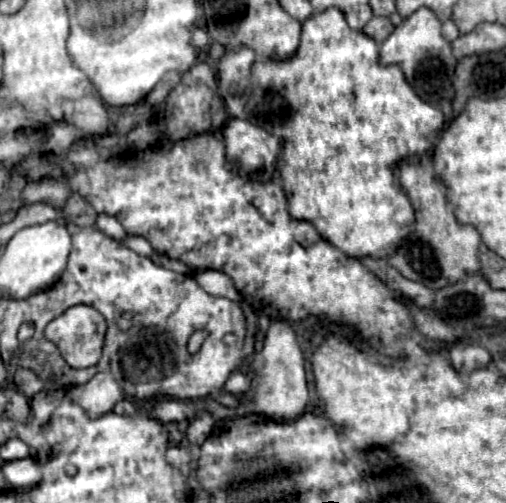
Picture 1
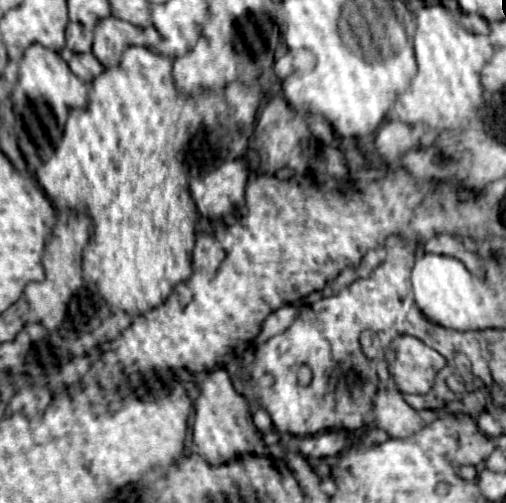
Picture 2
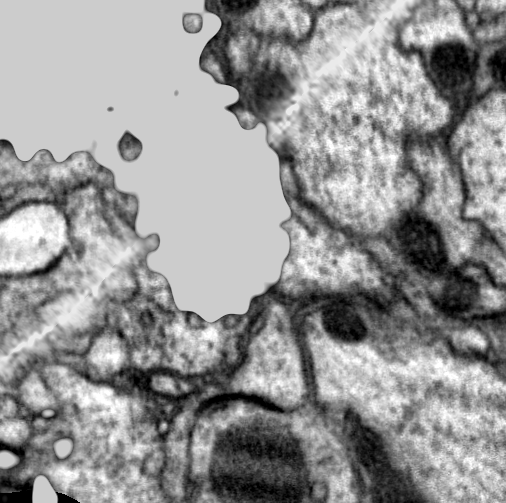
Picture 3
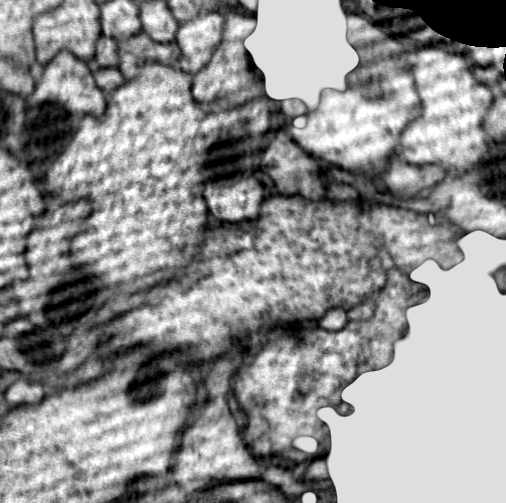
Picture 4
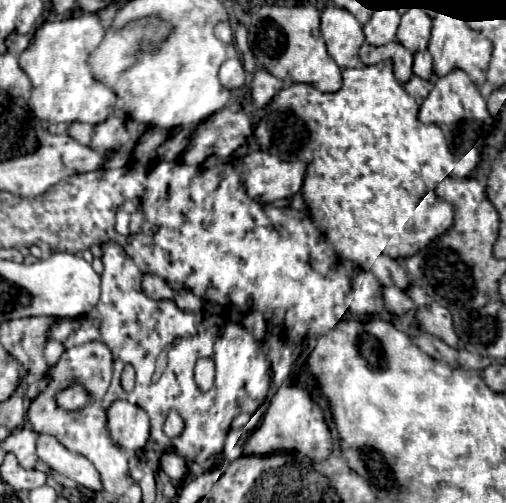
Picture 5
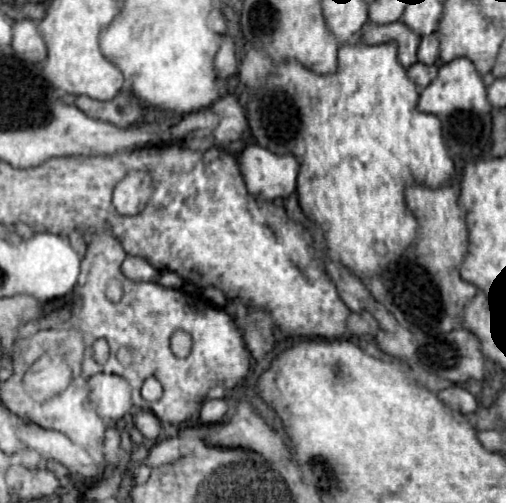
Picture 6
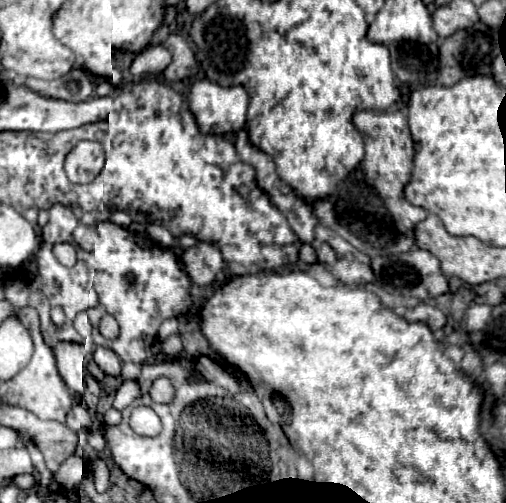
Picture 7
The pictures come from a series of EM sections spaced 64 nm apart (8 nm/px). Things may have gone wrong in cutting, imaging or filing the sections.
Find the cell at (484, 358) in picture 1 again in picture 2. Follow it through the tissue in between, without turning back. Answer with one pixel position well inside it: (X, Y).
(33, 402)

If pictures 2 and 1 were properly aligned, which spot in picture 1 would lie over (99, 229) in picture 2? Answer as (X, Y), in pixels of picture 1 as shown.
(386, 172)

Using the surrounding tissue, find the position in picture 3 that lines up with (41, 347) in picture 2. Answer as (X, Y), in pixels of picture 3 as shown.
(466, 291)

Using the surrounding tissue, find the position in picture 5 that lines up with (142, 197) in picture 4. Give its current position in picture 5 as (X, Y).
(370, 187)

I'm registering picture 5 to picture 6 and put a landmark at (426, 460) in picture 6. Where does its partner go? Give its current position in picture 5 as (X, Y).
(478, 447)

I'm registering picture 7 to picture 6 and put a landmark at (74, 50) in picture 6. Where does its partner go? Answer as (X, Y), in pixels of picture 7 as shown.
(24, 36)

